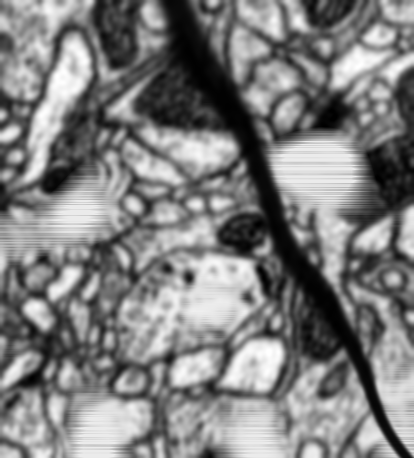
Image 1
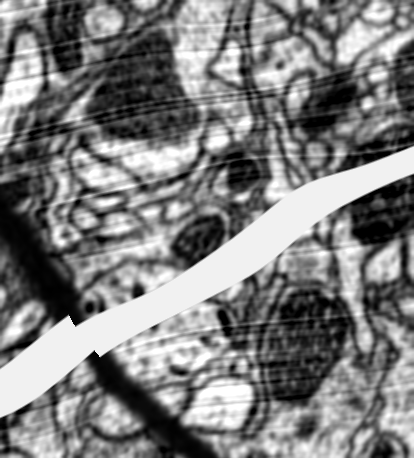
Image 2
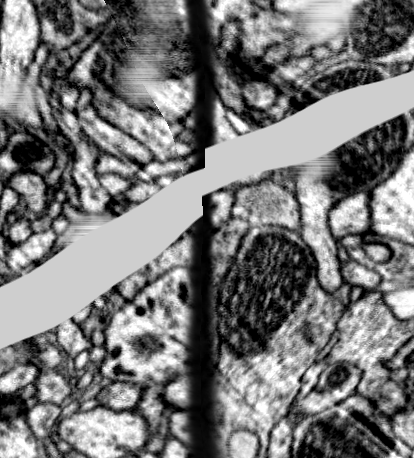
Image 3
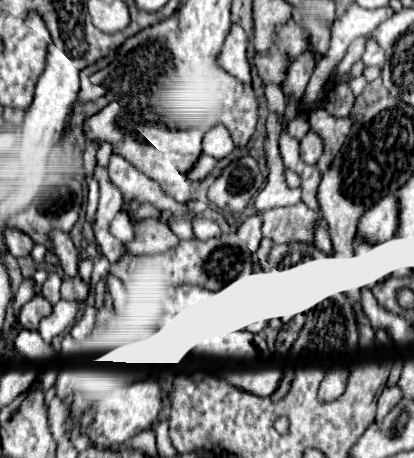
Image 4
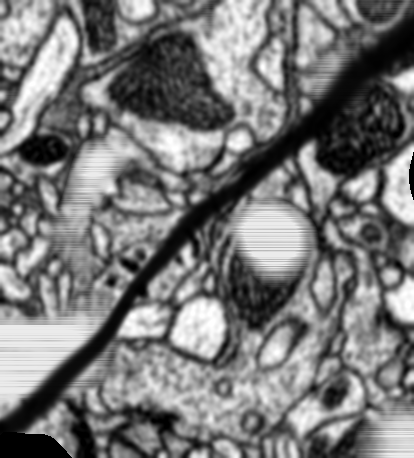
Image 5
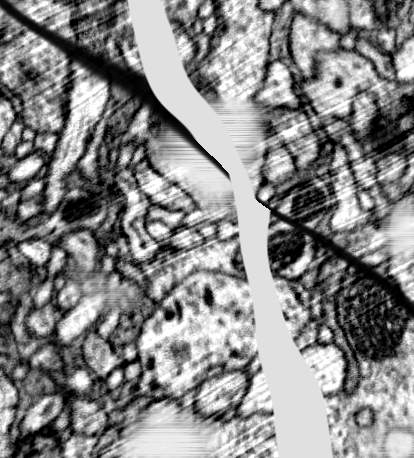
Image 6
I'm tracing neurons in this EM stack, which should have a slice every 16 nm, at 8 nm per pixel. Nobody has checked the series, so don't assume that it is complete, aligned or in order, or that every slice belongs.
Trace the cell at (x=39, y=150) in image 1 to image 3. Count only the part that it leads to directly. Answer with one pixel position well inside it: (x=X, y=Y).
(x=19, y=33)

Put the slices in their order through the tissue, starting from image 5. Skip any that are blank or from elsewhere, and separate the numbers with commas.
5, 4, 1, 2, 6, 3

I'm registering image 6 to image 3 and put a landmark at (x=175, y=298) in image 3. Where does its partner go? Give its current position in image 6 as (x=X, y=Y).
(x=200, y=299)

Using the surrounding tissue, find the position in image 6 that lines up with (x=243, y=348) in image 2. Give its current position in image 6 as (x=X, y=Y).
(x=321, y=317)

